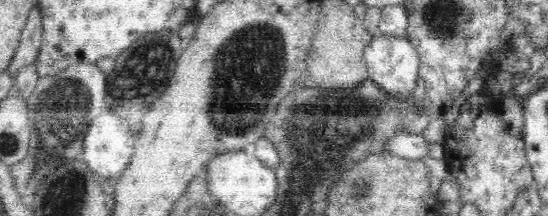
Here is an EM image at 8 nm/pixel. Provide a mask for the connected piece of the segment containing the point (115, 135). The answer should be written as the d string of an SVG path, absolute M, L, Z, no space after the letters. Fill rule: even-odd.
M105 112L93 120L83 140L83 160L89 168L105 178L119 178L133 156L133 136L129 124Z

